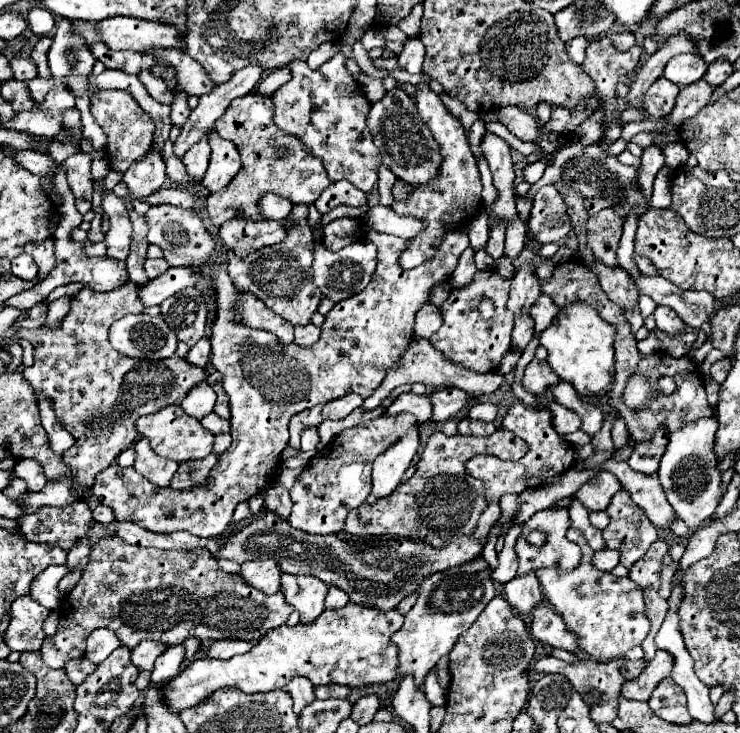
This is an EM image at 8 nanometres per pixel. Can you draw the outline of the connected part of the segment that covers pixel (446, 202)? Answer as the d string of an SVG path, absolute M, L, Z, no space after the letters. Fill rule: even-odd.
M426 82L418 84L416 88L418 88L416 90L418 112L420 112L422 120L426 122L426 126L430 128L430 132L434 134L436 142L440 144L440 152L442 152L444 160L440 166L440 174L434 180L430 180L428 184L416 186L406 202L392 204L394 212L414 214L426 222L426 230L420 232L416 238L412 238L410 248L402 252L402 256L400 256L402 268L416 268L422 262L426 262L436 252L434 240L444 232L466 230L466 226L470 224L474 214L478 214L480 204L482 204L482 196L480 196L482 182L478 176L478 162L476 162L474 154L470 152L462 124L454 116L450 116L450 112L446 112L446 106L442 104L442 100L438 100L438 94L434 94Z

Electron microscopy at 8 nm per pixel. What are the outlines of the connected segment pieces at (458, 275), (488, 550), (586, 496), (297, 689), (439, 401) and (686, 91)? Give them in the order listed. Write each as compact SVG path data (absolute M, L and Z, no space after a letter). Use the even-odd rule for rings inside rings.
M466 248L458 260L458 266L454 270L454 276L450 278L450 284L452 288L460 288L464 284L468 284L472 280L472 276L476 274L476 264L474 264L474 250L472 248Z
M491 529L489 536L489 540L486 546L483 548L481 555L487 562L490 562L490 567L493 571L498 565L498 554L495 551L495 546L497 542L496 529Z
M600 472L594 480L584 484L574 496L576 496L576 500L580 500L588 508L588 512L598 512L598 510L606 510L608 508L612 496L620 488L622 486L618 484L614 474Z
M294 676L294 680L290 680L290 684L286 684L284 690L292 696L296 714L300 714L300 710L314 700L314 686L302 676Z
M458 388L452 390L440 390L434 394L428 394L434 406L434 414L432 414L432 422L446 422L452 416L456 416L462 408L468 406L468 402L472 400L468 396L468 392L462 392Z
M698 80L694 84L684 86L678 94L672 114L668 116L670 124L678 128L684 124L684 120L688 120L690 116L696 116L706 106L710 94L712 94L712 88L710 84L706 84L706 80Z

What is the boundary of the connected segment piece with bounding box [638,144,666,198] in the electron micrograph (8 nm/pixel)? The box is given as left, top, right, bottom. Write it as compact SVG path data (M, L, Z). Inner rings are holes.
M650 144L644 148L642 152L642 166L640 166L640 178L638 178L638 184L640 184L640 190L646 198L650 198L652 194L652 182L658 174L658 170L666 164L664 160L664 154L662 154L662 148L658 144Z

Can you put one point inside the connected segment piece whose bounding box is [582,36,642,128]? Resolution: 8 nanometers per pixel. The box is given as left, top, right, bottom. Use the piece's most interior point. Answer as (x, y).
(604, 64)

